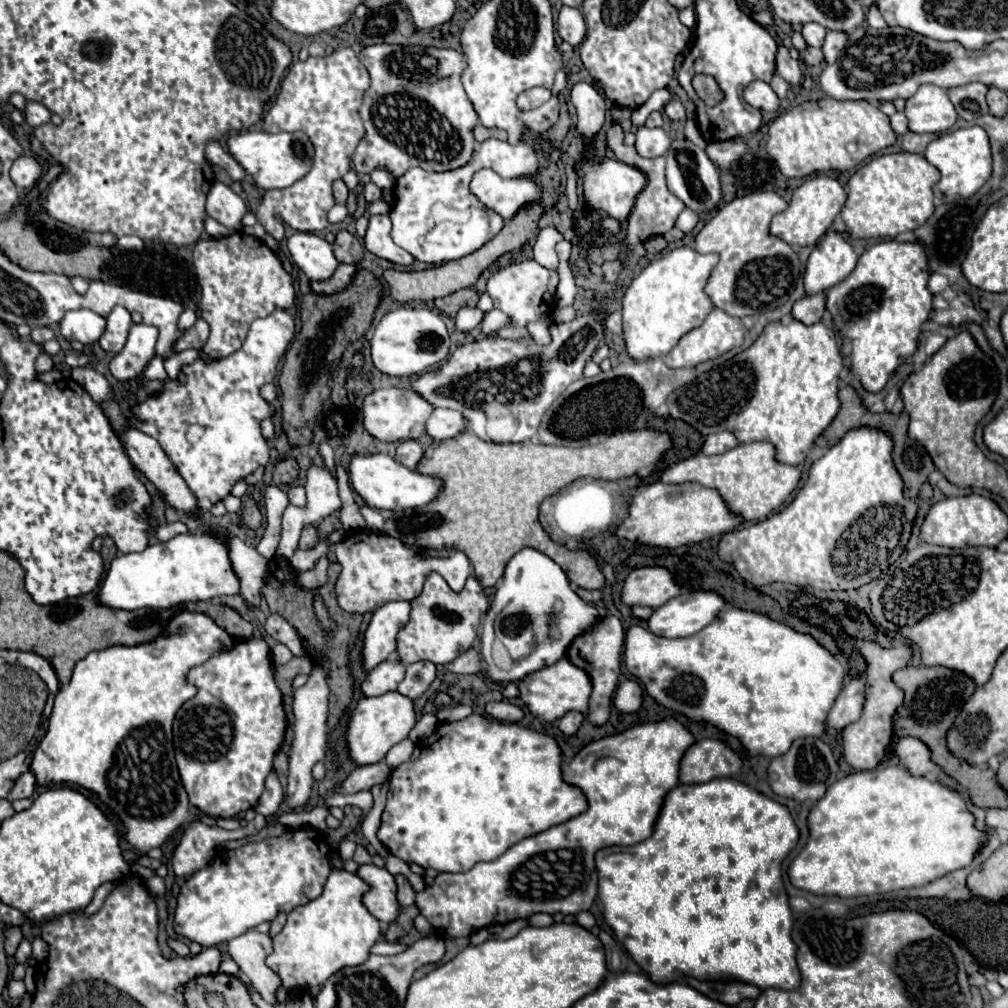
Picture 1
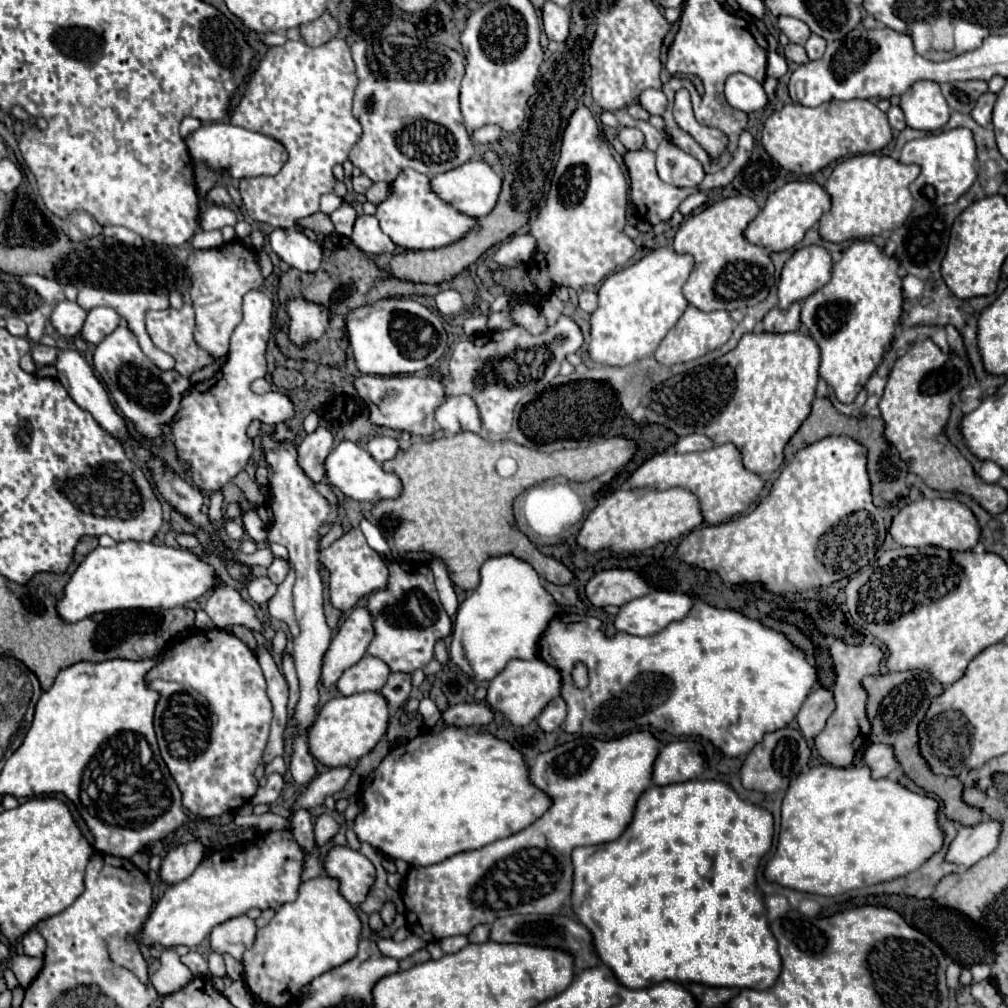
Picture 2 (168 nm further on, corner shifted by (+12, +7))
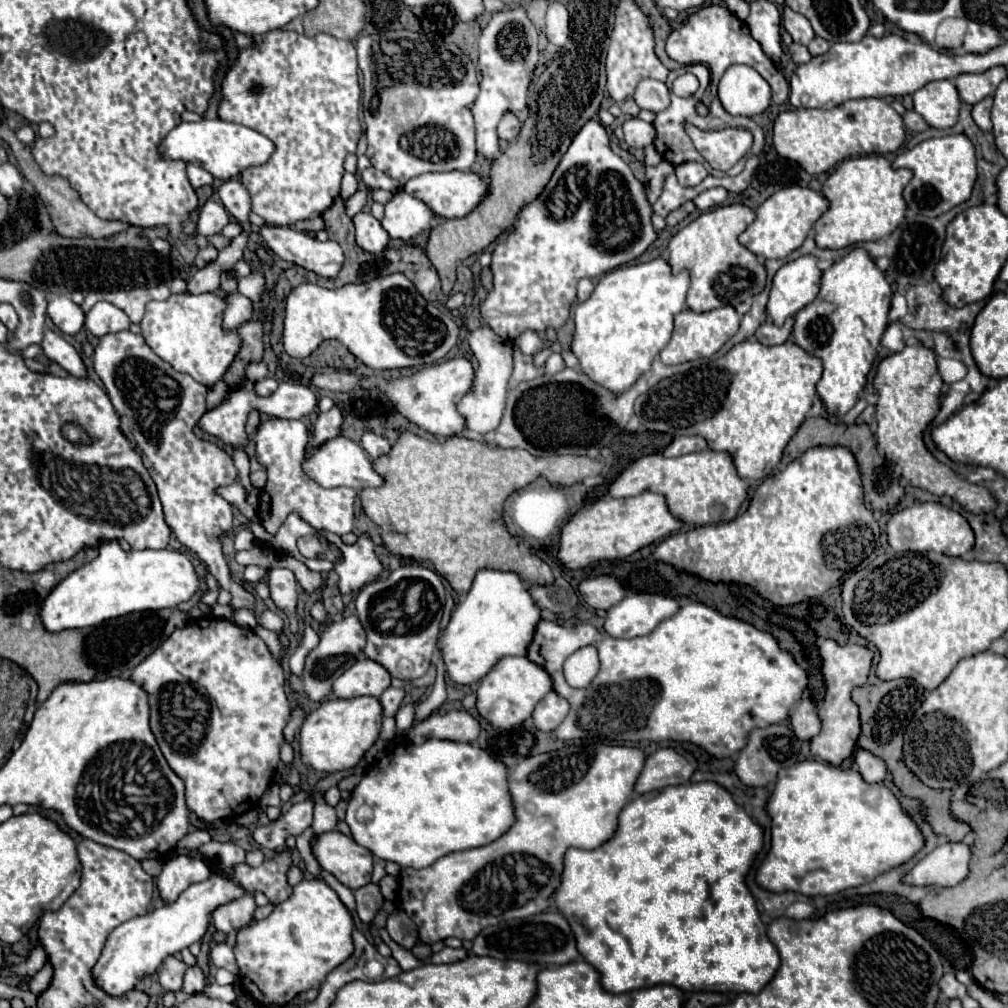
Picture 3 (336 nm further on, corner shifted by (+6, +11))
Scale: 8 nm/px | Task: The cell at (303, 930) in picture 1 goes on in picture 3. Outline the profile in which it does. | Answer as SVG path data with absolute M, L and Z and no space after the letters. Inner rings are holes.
M304 878L300 884L292 888L292 894L274 906L272 914L260 922L252 922L248 928L240 928L236 936L236 946L232 948L236 954L236 962L240 968L240 980L248 982L248 988L258 988L262 994L264 1006L284 1006L300 992L310 988L320 988L326 980L328 972L332 972L338 964L342 964L354 950L352 944L352 916L346 906L340 902L338 894L318 878Z

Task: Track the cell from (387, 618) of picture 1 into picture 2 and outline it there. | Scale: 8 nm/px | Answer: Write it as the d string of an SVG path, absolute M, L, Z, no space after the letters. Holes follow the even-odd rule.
M366 606L354 608L346 622L340 626L334 636L322 666L322 682L324 686L334 684L344 670L356 664L368 650L368 644L374 636L374 616Z

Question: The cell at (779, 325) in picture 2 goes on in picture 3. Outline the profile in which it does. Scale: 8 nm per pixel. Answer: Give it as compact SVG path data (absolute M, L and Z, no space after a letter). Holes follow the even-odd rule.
M792 318L786 320L786 324L782 324L780 328L774 326L774 324L770 324L770 322L766 322L766 324L762 324L762 326L756 330L754 336L756 336L756 340L758 340L760 344L764 344L764 346L784 344L784 342L790 338L790 334L792 334L792 324L794 324Z

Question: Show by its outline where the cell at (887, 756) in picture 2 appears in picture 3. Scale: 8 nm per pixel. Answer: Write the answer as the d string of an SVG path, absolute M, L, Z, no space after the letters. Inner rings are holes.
M858 748L854 752L854 764L860 772L860 776L864 778L864 782L874 784L874 782L882 782L886 778L886 764L882 764L882 760L878 760L878 756L870 756L870 752Z

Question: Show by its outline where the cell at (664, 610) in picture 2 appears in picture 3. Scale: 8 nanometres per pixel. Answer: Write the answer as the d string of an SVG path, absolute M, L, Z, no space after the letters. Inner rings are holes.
M628 594L606 612L604 630L612 638L636 638L650 634L666 616L678 612L678 602L662 594Z

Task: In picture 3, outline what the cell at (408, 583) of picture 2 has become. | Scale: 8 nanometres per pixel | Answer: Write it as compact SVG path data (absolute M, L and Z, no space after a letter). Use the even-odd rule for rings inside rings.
M404 564L386 578L366 584L356 596L356 616L366 630L366 658L384 666L398 680L410 682L424 676L436 650L440 622L434 620L442 618L442 608L442 578L432 568L420 564Z

